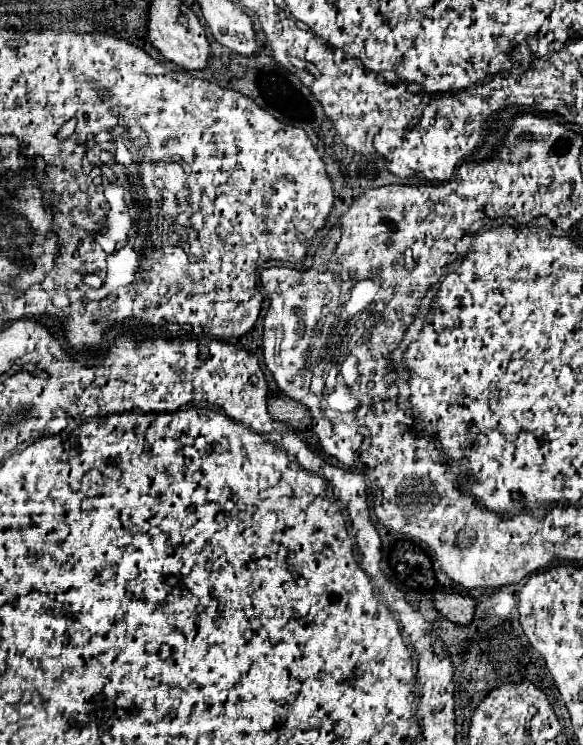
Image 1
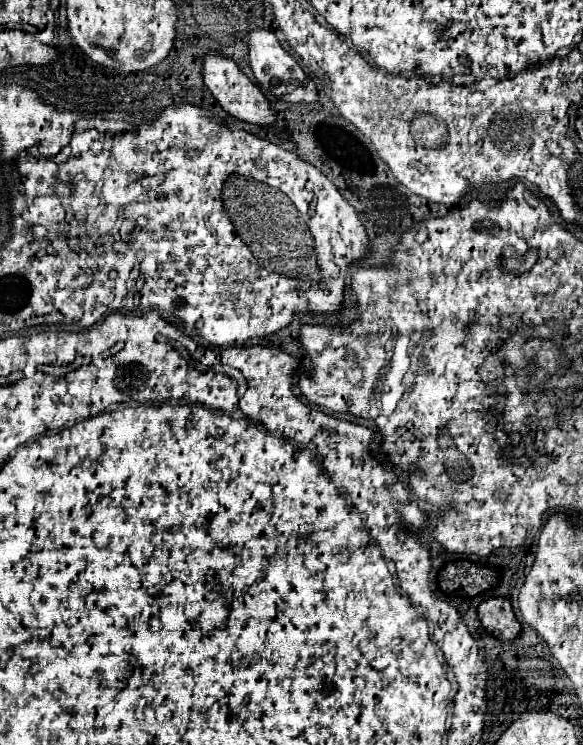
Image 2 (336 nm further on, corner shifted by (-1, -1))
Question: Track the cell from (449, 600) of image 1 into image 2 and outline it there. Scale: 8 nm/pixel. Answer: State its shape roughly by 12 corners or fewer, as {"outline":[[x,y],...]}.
{"outline":[[507,598],[479,604],[483,628],[497,640],[515,640],[521,624]]}

